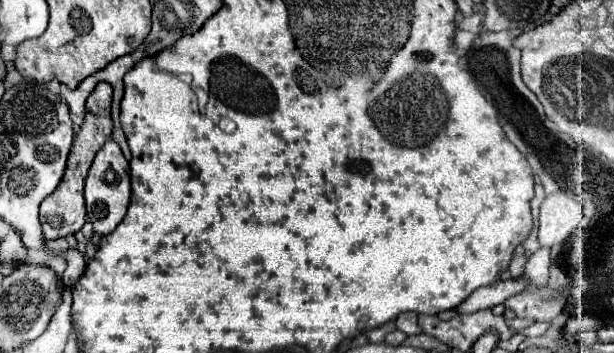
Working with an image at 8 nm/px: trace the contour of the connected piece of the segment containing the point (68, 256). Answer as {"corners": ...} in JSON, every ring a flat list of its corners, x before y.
{"corners":[[69,248,63,256,67,261,67,268,63,274,62,282,66,286,72,286,84,273,85,258,81,252,74,248]]}

